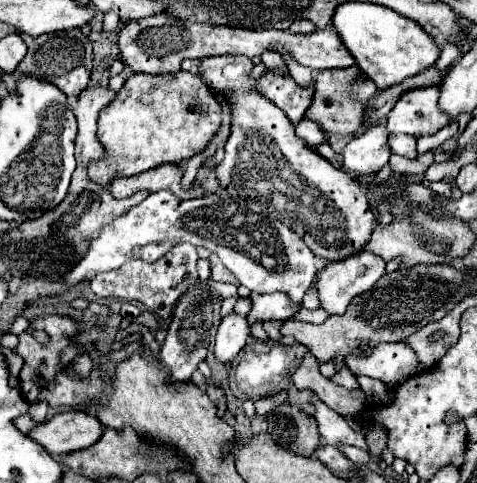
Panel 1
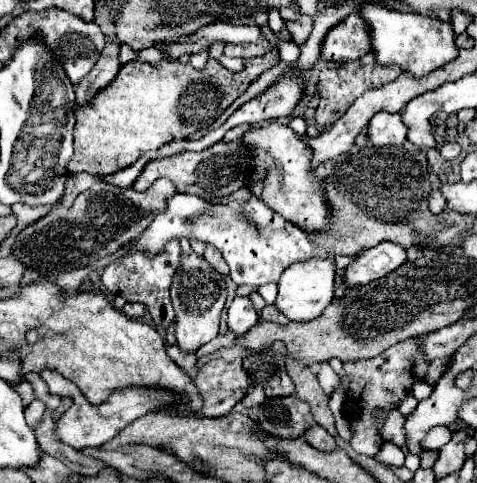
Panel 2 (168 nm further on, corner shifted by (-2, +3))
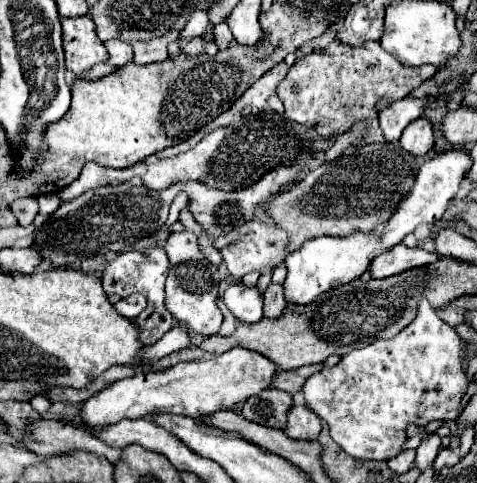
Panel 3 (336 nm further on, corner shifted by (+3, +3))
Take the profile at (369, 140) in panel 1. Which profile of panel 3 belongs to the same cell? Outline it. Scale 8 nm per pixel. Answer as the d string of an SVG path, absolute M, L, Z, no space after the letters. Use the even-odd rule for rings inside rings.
M430 95L418 99L418 97L404 97L404 99L398 99L394 103L390 103L386 109L380 111L380 127L384 131L384 137L386 141L398 141L404 127L422 117L426 105L430 103Z

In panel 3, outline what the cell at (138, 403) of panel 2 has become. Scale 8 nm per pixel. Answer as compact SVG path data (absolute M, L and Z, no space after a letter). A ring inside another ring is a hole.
M232 347L230 351L214 355L206 361L178 363L166 371L154 371L154 373L140 371L134 377L116 381L112 387L88 399L82 407L80 417L92 429L114 425L124 417L140 419L150 413L176 413L198 419L222 409L230 409L232 405L246 401L250 395L256 395L262 389L270 387L276 371L278 367L264 355L248 351L244 347Z

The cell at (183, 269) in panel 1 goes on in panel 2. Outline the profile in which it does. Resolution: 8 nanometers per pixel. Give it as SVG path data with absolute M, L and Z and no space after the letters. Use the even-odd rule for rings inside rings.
M169 241L159 255L145 257L139 253L131 253L131 255L123 255L123 257L115 259L109 267L105 267L105 271L101 275L101 283L109 293L121 295L129 303L143 303L147 307L153 323L157 327L165 329L175 317L171 299L169 299L169 287L171 287L175 269L179 269L179 261L181 261L181 245L179 241Z

